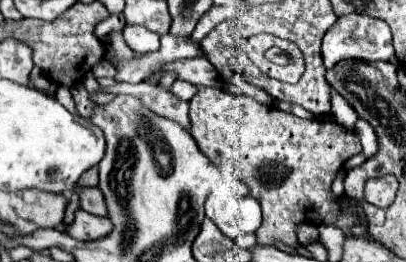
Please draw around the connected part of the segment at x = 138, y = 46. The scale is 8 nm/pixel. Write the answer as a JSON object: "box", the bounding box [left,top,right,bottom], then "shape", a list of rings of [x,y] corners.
{"box":[123,25,159,53],"shape":[[[125,25],[123,37],[125,37],[127,45],[133,51],[139,51],[139,53],[157,51],[157,47],[159,47],[159,35],[153,35],[153,31],[149,31],[145,27],[135,27],[135,25],[129,27],[129,25]]]}

